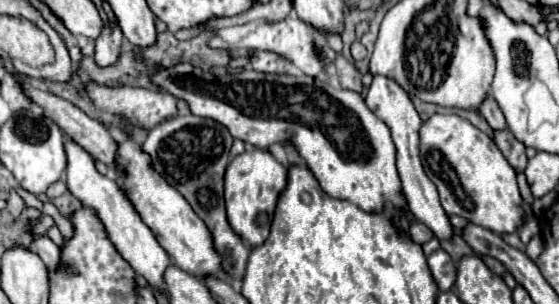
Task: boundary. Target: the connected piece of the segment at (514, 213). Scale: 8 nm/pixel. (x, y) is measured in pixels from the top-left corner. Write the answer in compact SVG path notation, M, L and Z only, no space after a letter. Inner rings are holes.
M454 113L432 115L420 129L420 153L424 171L436 185L440 203L448 215L460 215L498 235L516 233L526 223L526 207L518 191L514 167L492 137L470 121Z

